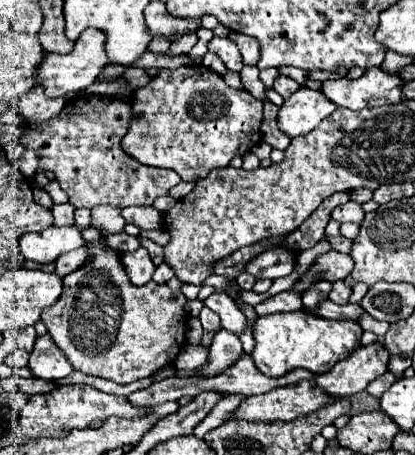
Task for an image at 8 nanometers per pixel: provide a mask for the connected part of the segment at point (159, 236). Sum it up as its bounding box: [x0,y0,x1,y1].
[139,229,169,245]

